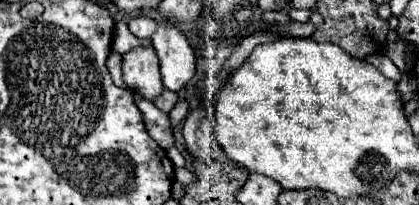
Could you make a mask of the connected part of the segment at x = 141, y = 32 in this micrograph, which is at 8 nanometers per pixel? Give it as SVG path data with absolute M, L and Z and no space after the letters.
M137 16L137 18L129 20L129 30L137 38L149 38L155 32L155 26L157 26L157 22L153 18L147 18L147 16Z

